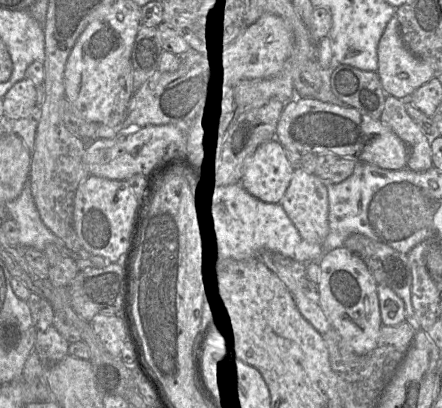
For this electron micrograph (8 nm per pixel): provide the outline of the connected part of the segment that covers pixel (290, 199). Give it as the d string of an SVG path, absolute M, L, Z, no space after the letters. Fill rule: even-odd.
M298 168L279 202L302 238L310 244L322 246L329 233L328 183Z

